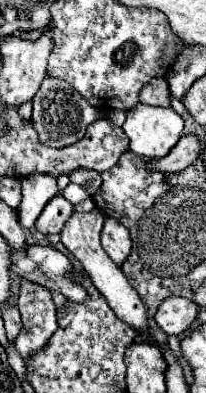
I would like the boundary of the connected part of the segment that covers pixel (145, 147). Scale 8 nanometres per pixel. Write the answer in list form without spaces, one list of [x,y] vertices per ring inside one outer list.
[[[137,104],[131,110],[127,110],[127,120],[121,128],[129,138],[131,152],[135,152],[137,156],[145,156],[145,158],[163,158],[179,142],[181,132],[183,132],[183,118],[173,108]]]

